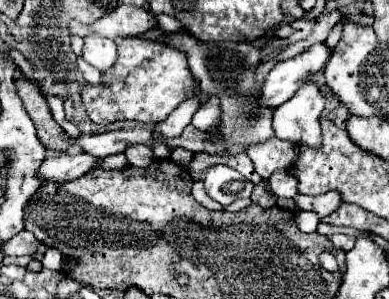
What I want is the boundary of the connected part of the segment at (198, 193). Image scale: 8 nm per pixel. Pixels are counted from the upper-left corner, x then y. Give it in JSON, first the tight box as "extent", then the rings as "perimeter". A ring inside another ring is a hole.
{"extent":[192,180,224,211],"perimeter":[[[203,180],[195,181],[195,183],[192,186],[192,194],[195,200],[210,211],[223,211],[224,207],[220,203],[212,200],[208,196],[204,188],[204,183],[197,182],[203,182]]]}

